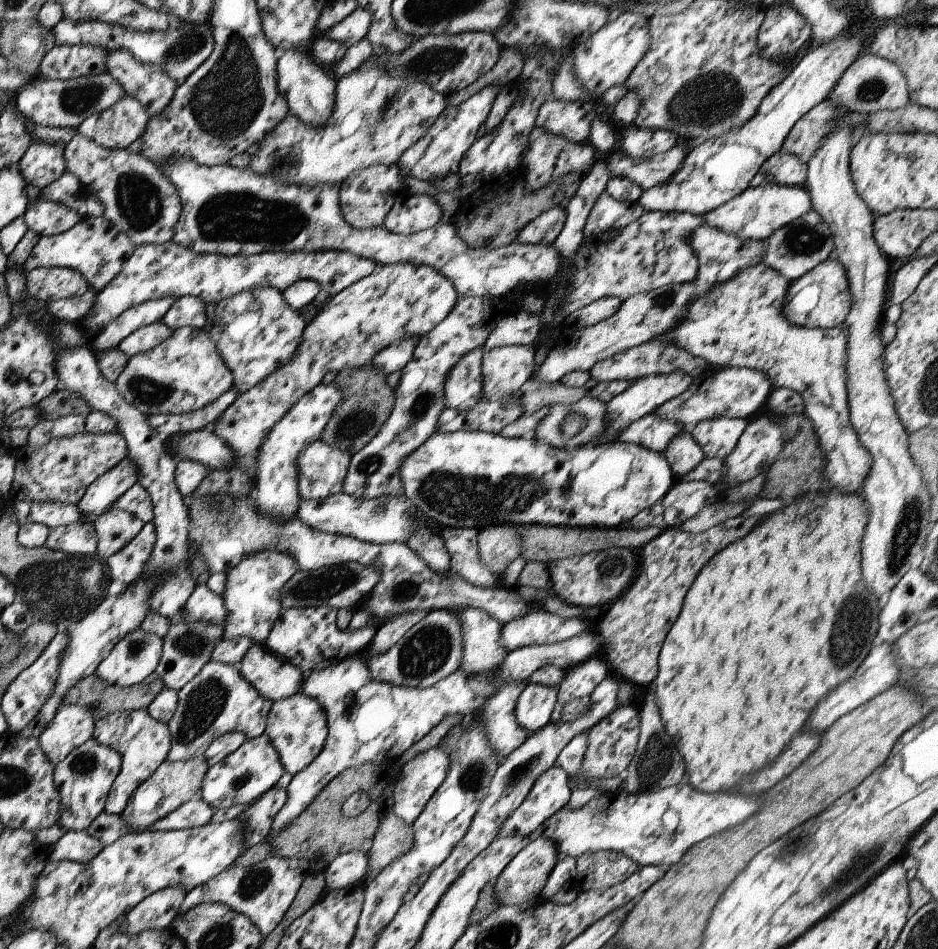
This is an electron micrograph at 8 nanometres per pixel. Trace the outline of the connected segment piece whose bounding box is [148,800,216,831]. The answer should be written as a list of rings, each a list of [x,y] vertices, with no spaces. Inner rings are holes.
[[[202,800],[186,802],[176,811],[167,814],[162,820],[154,822],[148,830],[185,830],[186,828],[208,825],[216,810]]]

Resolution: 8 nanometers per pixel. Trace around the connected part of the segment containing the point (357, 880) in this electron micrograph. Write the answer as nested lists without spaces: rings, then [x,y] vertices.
[[[364,850],[346,851],[338,854],[323,871],[326,882],[325,892],[360,885],[368,870],[369,852]]]

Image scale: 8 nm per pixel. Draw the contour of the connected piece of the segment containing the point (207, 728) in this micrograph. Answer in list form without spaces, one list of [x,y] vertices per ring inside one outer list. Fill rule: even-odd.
[[[213,660],[178,691],[178,708],[169,722],[171,748],[166,756],[170,762],[203,757],[208,746],[226,732],[242,732],[248,738],[265,734],[272,702],[264,698],[242,674],[236,665]]]

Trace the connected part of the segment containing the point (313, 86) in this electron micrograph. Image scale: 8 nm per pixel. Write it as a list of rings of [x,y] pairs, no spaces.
[[[290,48],[279,52],[276,62],[276,84],[288,104],[289,114],[300,118],[306,126],[322,126],[326,118],[330,118],[334,112],[337,83],[328,78],[311,52],[303,49]]]

